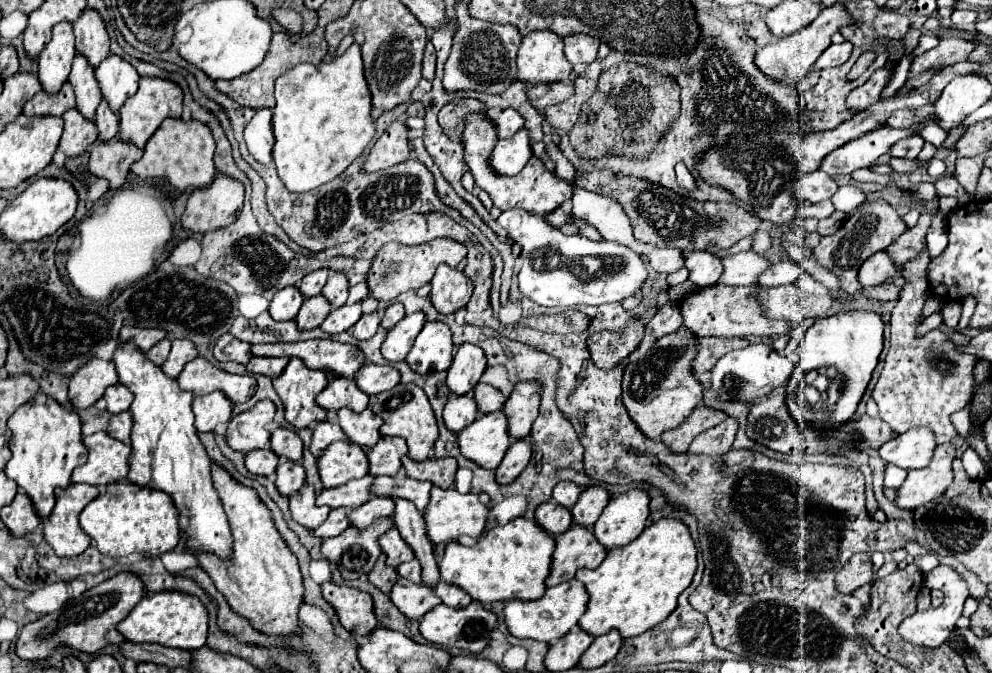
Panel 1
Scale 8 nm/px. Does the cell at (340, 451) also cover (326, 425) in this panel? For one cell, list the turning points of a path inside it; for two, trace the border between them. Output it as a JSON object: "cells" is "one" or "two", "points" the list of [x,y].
{"cells":"two","points":[[316,459],[319,458],[319,456],[325,451],[325,448],[329,447],[329,444],[341,440],[348,441]]}

